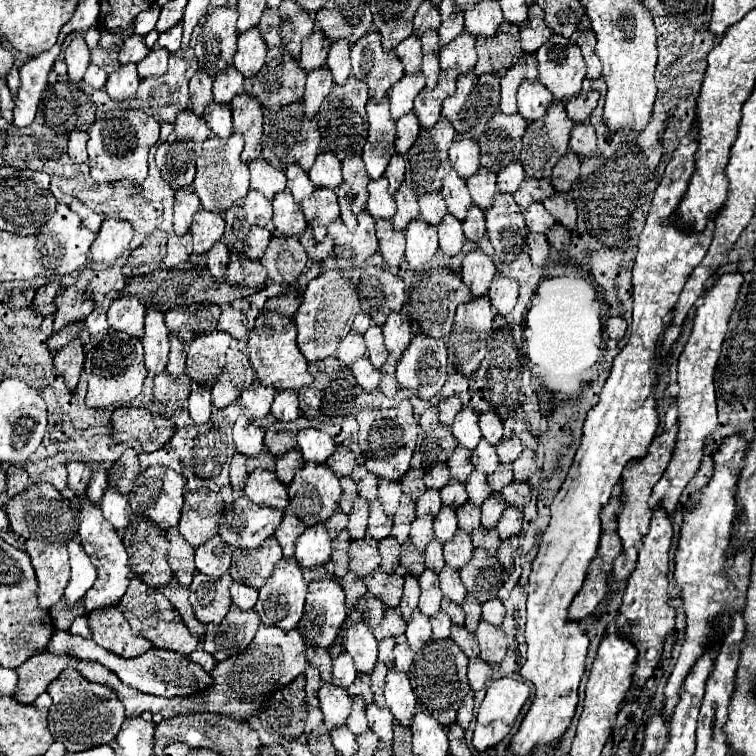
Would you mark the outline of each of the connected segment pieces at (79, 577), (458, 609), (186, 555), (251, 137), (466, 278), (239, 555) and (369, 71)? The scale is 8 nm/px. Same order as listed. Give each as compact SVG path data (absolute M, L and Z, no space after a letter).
M71 538L67 544L67 552L69 552L69 562L71 562L71 580L69 580L63 596L65 596L67 604L73 606L93 586L93 582L97 578L97 570L91 564L89 556L83 554L79 540Z
M443 597L441 601L441 609L445 611L451 618L453 623L459 626L464 625L465 622L465 612L462 606L451 602L448 598Z
M171 528L167 534L169 540L169 566L179 580L183 588L191 586L193 574L195 574L195 564L193 564L193 554L195 550L189 546L189 542L183 540L183 536L177 532L177 528Z
M249 94L235 96L229 106L233 112L233 128L245 138L241 162L249 164L251 160L257 160L261 156L261 136L263 136L261 106L253 104L253 100L249 100Z
M473 250L465 254L463 266L461 266L461 278L467 284L467 288L471 290L473 298L485 296L491 286L491 280L495 278L493 260L481 250Z
M271 536L261 548L255 550L235 550L229 574L233 582L261 590L267 578L273 574L275 566L281 562L281 546Z
M369 32L365 40L359 40L351 48L351 66L353 76L369 86L369 100L375 104L381 102L389 88L403 78L403 68L397 54L381 50L379 32Z

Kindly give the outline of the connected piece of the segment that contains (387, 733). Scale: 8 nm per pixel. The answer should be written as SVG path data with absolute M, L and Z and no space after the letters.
M375 704L367 706L367 722L369 728L379 736L383 744L391 744L393 738L393 716L387 708L377 708Z

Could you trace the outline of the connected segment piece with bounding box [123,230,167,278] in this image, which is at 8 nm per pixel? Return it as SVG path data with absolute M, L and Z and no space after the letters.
M155 230L137 250L131 252L127 264L123 266L123 274L127 278L137 278L157 270L165 258L165 244L167 244L167 234Z

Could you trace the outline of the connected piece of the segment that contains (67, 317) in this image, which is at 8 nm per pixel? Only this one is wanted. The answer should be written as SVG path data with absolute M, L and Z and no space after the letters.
M83 270L77 278L77 284L71 290L63 290L55 296L55 322L53 322L53 332L59 332L61 328L69 326L69 324L77 324L83 322L95 308L93 298L85 298L85 288L89 284L89 280L93 278L91 270Z

